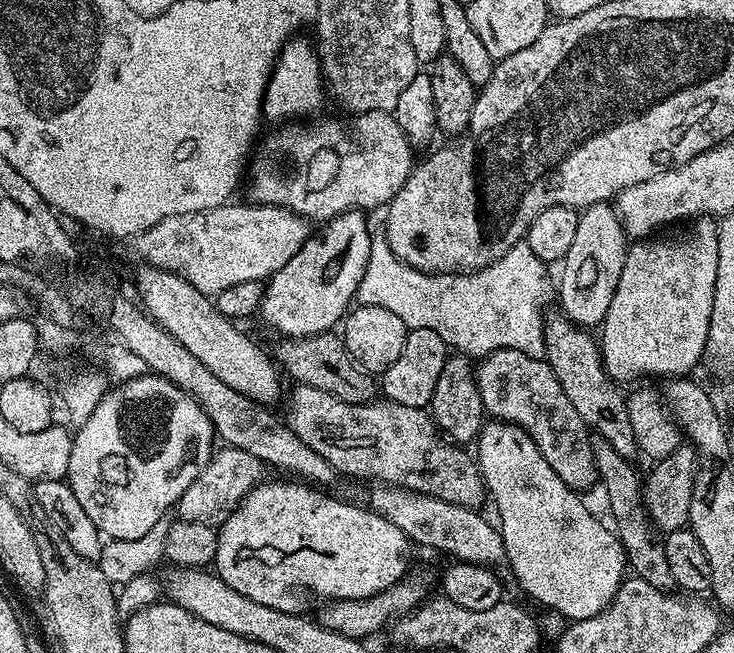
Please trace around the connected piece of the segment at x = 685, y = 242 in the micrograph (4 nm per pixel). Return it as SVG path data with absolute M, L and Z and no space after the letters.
M712 218L697 219L692 226L689 232L684 232L681 236L661 235L659 238L640 238L629 247L628 257L622 266L622 278L618 278L618 290L614 290L614 298L610 298L610 310L606 310L606 318L598 332L600 353L604 356L604 368L611 379L625 382L624 380L636 380L639 376L660 376L659 378L688 376L691 368L695 364L697 367L703 361L706 338L710 334L710 310L714 310L714 282L718 282L718 230L717 221Z

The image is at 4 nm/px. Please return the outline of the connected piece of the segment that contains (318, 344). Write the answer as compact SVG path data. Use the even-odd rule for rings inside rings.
M335 331L323 332L317 336L284 338L279 342L281 344L274 351L274 356L286 376L288 371L292 382L314 386L314 390L326 390L326 394L351 404L370 404L377 399L377 377L365 372L352 361L343 339Z

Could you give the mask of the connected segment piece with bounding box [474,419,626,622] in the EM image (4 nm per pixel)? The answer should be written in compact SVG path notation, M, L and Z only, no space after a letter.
M489 419L474 441L475 448L474 459L480 477L484 479L487 495L496 503L496 512L500 515L498 527L508 555L506 564L512 567L521 590L542 607L565 616L568 622L594 618L606 610L626 579L624 547L615 531L596 521L595 514L580 501L581 493L568 488L566 482L550 470L550 462L542 458L542 450L534 446L530 434L518 425Z

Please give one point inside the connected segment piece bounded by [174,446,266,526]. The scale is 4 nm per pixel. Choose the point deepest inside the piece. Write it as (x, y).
(230, 474)

